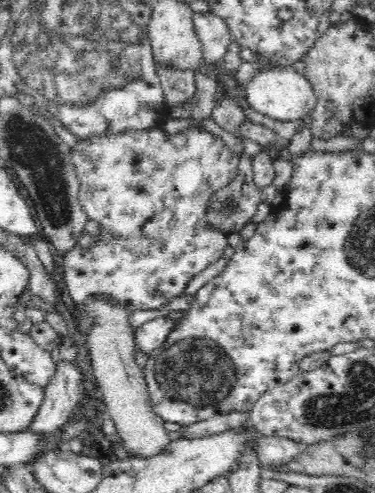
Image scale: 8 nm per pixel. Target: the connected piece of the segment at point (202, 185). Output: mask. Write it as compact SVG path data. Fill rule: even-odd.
M158 127L147 130L130 129L118 132L92 133L88 137L78 140L74 147L71 147L71 159L79 181L76 190L79 203L87 216L87 222L96 221L98 223L98 235L96 235L96 241L90 247L81 247L76 243L63 252L63 277L68 286L68 293L76 305L84 307L87 303L104 302L110 303L111 306L122 307L122 309L129 312L134 310L162 310L168 307L174 299L186 292L188 285L190 285L189 283L193 281L194 277L202 273L207 267L210 267L215 261L224 257L224 249L228 247L228 237L226 237L224 230L210 225L208 206L210 206L212 197L218 191L226 189L238 177L238 171L241 166L239 164L239 156L233 154L228 146L212 132L189 127L172 135L172 133L162 130L162 127Z

